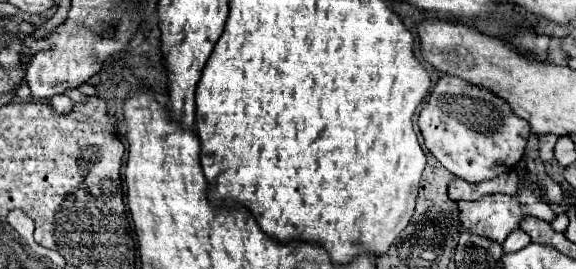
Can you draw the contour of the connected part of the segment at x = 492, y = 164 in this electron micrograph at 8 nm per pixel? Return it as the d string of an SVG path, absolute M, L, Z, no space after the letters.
M441 76L425 102L417 122L427 150L457 178L469 184L479 184L499 174L511 172L523 158L531 126L507 108L489 90L477 88L457 76Z

